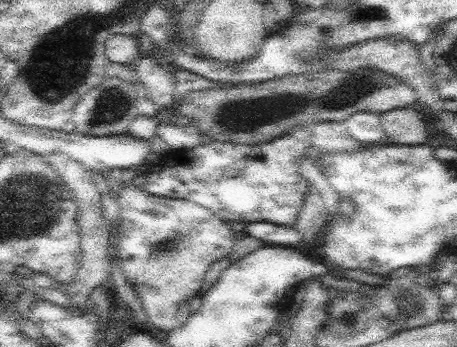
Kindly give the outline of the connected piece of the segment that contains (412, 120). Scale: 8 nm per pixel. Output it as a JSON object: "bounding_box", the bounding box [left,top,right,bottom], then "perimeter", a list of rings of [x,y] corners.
{"bounding_box":[381,106,428,145],"perimeter":[[[412,106],[381,114],[381,123],[387,139],[392,139],[392,143],[420,145],[428,139],[427,120]]]}

